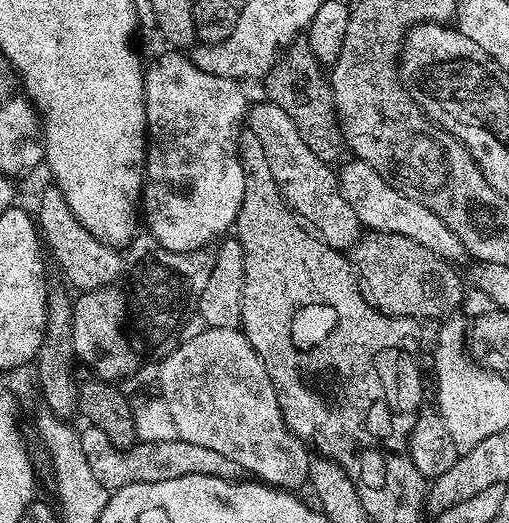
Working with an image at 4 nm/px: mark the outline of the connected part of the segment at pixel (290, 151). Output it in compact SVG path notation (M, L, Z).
M268 98L262 99L262 104L257 104L248 109L247 128L259 138L263 150L267 154L267 166L271 166L271 175L275 177L275 186L279 186L281 196L288 204L290 210L300 218L320 239L330 244L338 250L352 249L353 245L361 239L363 229L355 210L351 210L351 202L341 193L341 183L337 180L337 172L334 171L326 161L320 160L316 154L311 151L311 146L303 142L303 137L299 134L299 129L295 122L291 122L290 116L275 106Z

